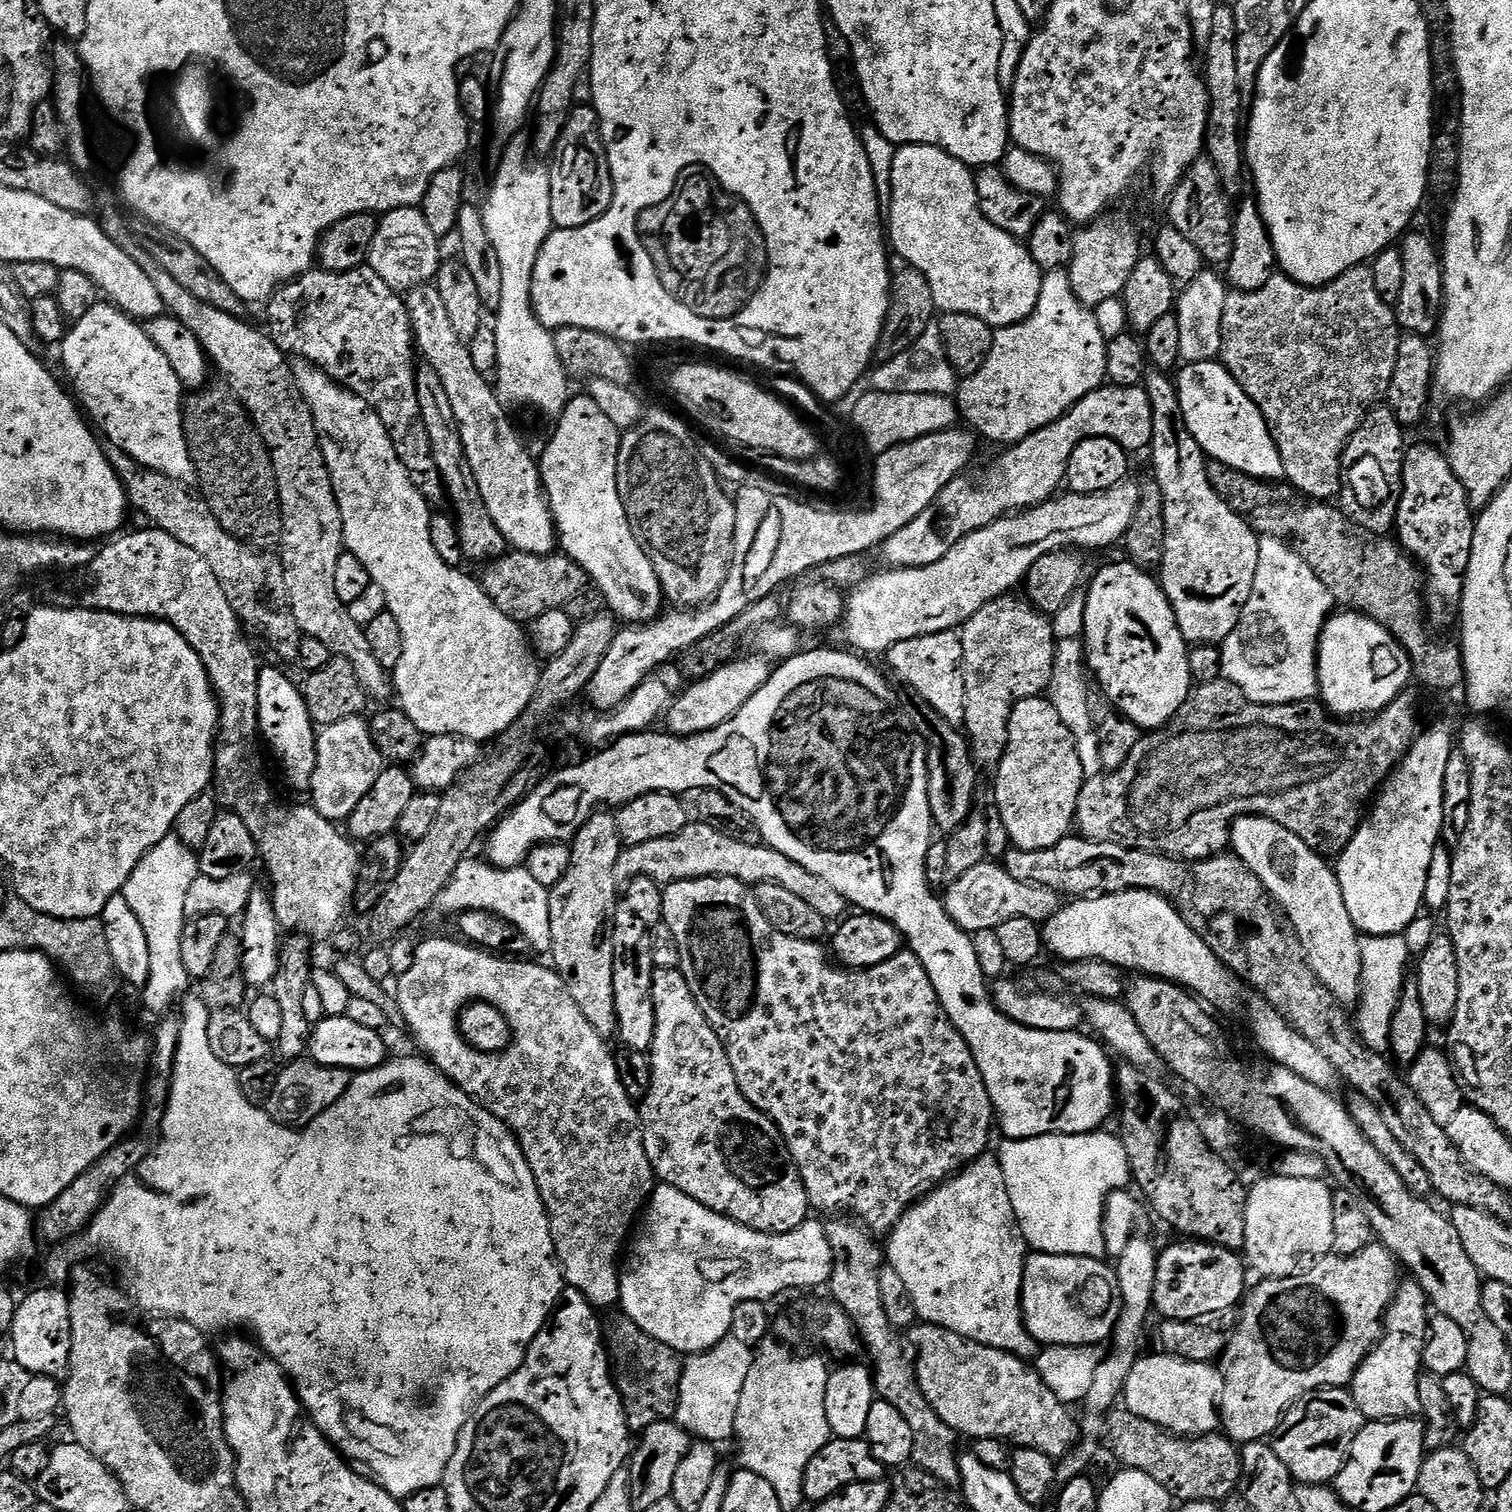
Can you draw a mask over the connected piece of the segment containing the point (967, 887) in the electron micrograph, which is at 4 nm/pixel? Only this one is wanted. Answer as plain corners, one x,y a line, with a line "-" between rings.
985,862
974,866
974,870
966,870
966,874
955,877
943,889
942,899
944,909
950,914
952,921
969,934
995,930
1002,926
1002,922
1010,922
1010,918
1030,918
1045,922
1062,907
1061,893
1037,884
1018,882
1018,878
1010,878
1000,862

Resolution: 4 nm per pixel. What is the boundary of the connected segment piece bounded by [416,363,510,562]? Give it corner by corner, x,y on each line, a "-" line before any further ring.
421,363
416,369
416,389
418,390
418,410
422,414
422,422
426,422
426,434
430,434
430,448
434,464
438,466
438,474
442,474
444,495
447,503
452,503
451,515
456,522
458,538
462,546
465,561
480,560
491,562
507,553
510,545
504,541
502,530
494,526
494,518
490,518
490,510
486,510
486,502
482,502
482,494
478,491
478,482
474,479
474,469
466,459
466,446
462,446
462,433
458,430
458,417
452,409
450,398
442,386
442,378
438,378
438,370
429,364

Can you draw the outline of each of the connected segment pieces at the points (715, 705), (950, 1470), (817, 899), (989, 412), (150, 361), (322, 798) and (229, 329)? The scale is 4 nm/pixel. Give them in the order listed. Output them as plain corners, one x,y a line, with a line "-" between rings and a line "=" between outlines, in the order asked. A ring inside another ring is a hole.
753,655
749,660
738,658
733,662
724,662
715,672
709,672
707,676
689,683
692,685
680,697
676,696
667,709
667,731
679,737
702,734
722,726
730,717
738,714
738,710
742,710
742,706
746,706
746,702
750,702
750,698
754,698
762,686
766,686
770,675
769,661
=
832,1218
829,1220
832,1221
827,1221
824,1229
836,1263
835,1268
832,1269
830,1281
831,1299
850,1317
863,1351
865,1353
868,1351
868,1356
872,1359
870,1368
874,1373
877,1397
890,1402
890,1406
894,1406
894,1410
898,1410
898,1414
902,1414
902,1418
910,1422
910,1430
914,1430
912,1460
915,1467
934,1474
934,1478
938,1478
943,1484
959,1485
960,1456
958,1451
956,1452
957,1433
953,1432
950,1426
946,1426
946,1422
942,1422
942,1418
934,1414
930,1402
926,1402
926,1394
922,1394
918,1386
913,1353
906,1347
905,1337
893,1328
890,1318
886,1316
886,1309
882,1306
878,1274
880,1269
885,1267
885,1253
881,1245
879,1248
872,1241
875,1239
869,1235
864,1225
855,1219
=
690,822
678,834
670,838
654,838
654,842
629,844
621,851
616,863
616,875
625,881
636,876
645,876
661,886
667,886
679,880
693,880
707,876
725,876
738,878
749,886
757,884
777,884
786,886
786,890
798,894
818,914
822,914
825,922
836,922
849,911
850,905
834,886
822,882
806,866
798,866
798,862
790,862
786,854
778,854
778,850
759,844
734,842
734,838
726,838
714,826
699,822
-
845,911
845,912
844,912
-
844,912
844,913
843,913
=
1067,269
1047,272
1034,312
1018,324
997,329
993,333
991,352
982,368
959,381
957,411
982,438
994,440
1000,446
1016,444
1064,416
1082,397
1105,383
1107,344
1094,314
1073,294
=
98,302
90,310
90,314
86,314
86,318
71,325
70,331
62,341
63,348
64,368
76,387
75,395
82,401
83,411
90,417
91,423
101,433
104,431
108,435
107,443
113,448
123,450
131,460
140,465
141,469
149,468
158,474
166,474
182,484
191,485
194,480
194,469
188,453
188,443
184,437
180,379
174,374
174,366
170,366
166,354
162,354
162,350
158,350
158,346
150,342
147,331
131,316
121,312
111,303
=
363,715
323,725
316,737
316,765
310,789
310,803
327,820
347,821
348,815
362,802
382,771
382,757
371,738
369,721
=
108,209
102,219
102,227
117,246
126,250
126,254
142,266
150,282
154,282
170,315
182,322
194,338
198,338
215,371
217,368
224,375
223,383
240,399
240,405
248,411
253,426
266,442
274,466
282,514
279,551
282,553
286,591
297,629
303,635
318,638
318,642
330,646
333,657
350,662
358,674
358,682
369,697
384,696
387,692
389,695
389,673
370,651
370,642
366,642
362,625
350,618
347,604
334,591
338,558
346,551
342,514
330,470
320,449
320,432
310,406
298,390
293,365
288,365
289,357
272,341
267,331
259,332
254,325
247,324
247,319
231,316
194,298
194,294
178,283
147,247
143,248
136,241
122,213

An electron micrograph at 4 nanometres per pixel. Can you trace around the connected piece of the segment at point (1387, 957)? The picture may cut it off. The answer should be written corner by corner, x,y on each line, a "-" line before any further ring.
1403,935
1370,936
1360,941
1362,970
1356,1016
1354,1012
1354,1028
1359,1038
1364,1041
1364,1047
1372,1052
1388,1048
1390,1022
1402,987
1400,968
1408,964
1408,944
1404,939

